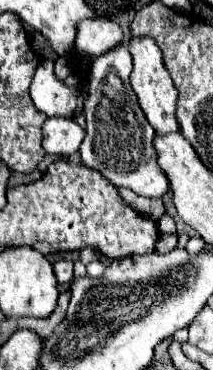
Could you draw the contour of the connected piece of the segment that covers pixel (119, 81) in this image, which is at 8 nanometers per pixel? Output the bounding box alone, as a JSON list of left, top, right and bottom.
[79,42,169,198]

